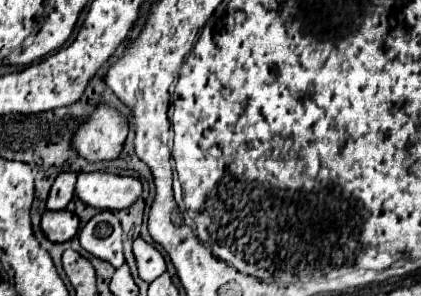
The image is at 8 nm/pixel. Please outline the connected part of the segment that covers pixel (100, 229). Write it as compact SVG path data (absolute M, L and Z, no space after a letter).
M98 212L78 234L84 250L110 262L112 266L122 266L126 262L122 248L122 226L114 212Z

